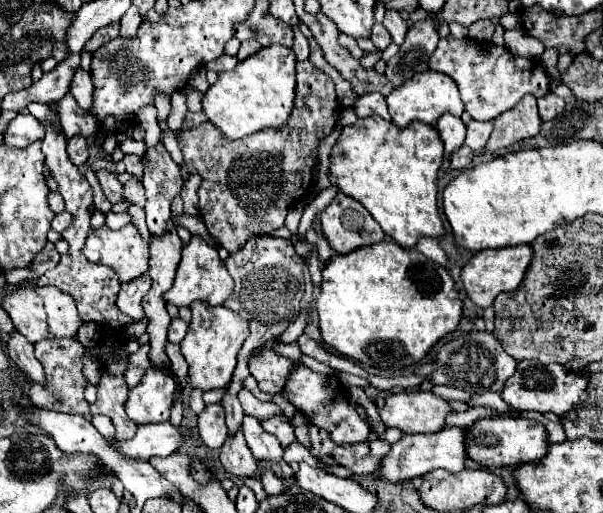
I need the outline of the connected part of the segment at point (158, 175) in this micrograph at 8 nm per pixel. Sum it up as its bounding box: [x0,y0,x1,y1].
[143,142,183,236]

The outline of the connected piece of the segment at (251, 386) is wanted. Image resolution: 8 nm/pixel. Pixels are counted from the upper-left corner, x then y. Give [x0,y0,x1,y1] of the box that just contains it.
[243,376,272,402]

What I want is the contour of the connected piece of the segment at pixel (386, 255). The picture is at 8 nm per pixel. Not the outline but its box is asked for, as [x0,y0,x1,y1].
[315,242,463,372]

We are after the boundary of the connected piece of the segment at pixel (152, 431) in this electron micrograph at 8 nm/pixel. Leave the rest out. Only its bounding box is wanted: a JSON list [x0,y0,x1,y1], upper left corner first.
[109,422,185,460]

